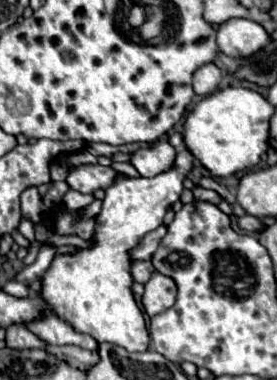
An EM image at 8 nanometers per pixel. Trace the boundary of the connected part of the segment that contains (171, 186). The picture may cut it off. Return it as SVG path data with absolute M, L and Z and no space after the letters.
M180 151L176 155L176 161L172 165L172 169L156 175L156 177L126 177L126 175L118 175L118 181L114 181L114 185L110 185L110 189L106 189L106 197L102 201L102 209L96 215L96 223L94 223L94 235L88 241L88 247L82 247L74 253L64 253L64 255L54 255L50 267L46 269L46 273L40 277L42 287L40 287L40 297L44 299L44 303L48 305L48 309L52 313L58 313L58 317L66 323L70 323L76 331L80 333L88 333L92 335L96 341L108 341L114 343L118 347L124 347L126 351L146 351L148 343L150 343L150 335L146 329L146 321L142 315L140 305L134 299L132 293L132 275L130 275L130 267L132 267L132 259L130 259L130 251L142 241L142 237L150 231L154 231L166 215L166 209L170 207L170 203L176 203L180 199L182 193L182 181L184 177L190 173L192 169L192 157L186 151Z

